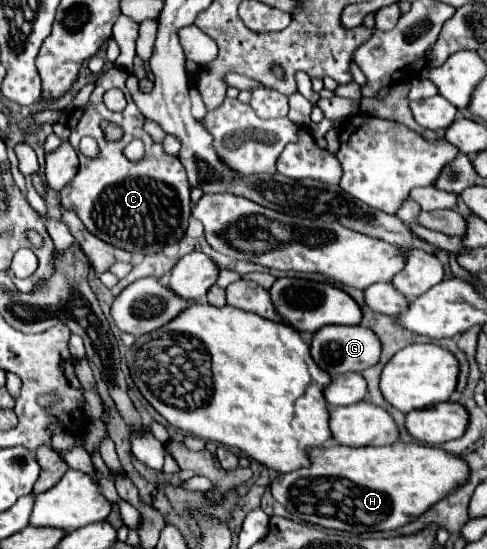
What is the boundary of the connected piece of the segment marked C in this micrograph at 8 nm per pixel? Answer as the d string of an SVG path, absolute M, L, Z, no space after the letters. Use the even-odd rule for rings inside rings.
M112 66L96 78L96 86L90 94L90 100L84 108L74 108L68 114L70 128L70 144L76 148L80 166L70 184L66 184L60 192L62 208L76 212L76 216L84 222L84 226L98 236L100 240L140 254L160 252L166 244L176 242L184 236L188 218L190 218L190 184L186 180L186 170L182 168L176 156L164 152L160 144L154 144L152 138L144 130L146 118L138 112L132 96L126 90L128 72ZM108 88L120 88L126 94L128 106L122 112L112 112L104 106L102 94ZM100 120L108 120L122 128L124 136L118 142L100 142ZM84 136L92 136L100 146L100 156L94 160L86 160L80 154L78 142ZM134 138L140 138L146 146L146 156L140 162L130 162L122 154L122 148L130 144Z

